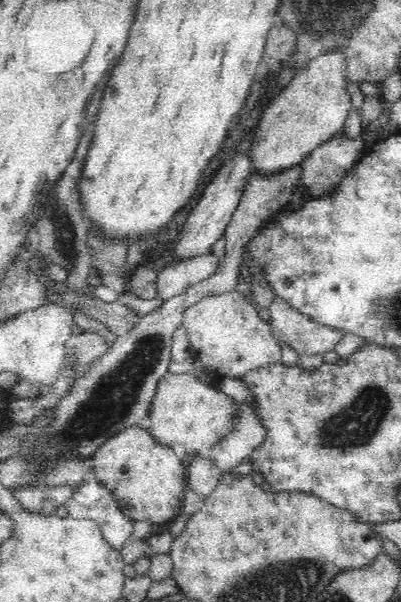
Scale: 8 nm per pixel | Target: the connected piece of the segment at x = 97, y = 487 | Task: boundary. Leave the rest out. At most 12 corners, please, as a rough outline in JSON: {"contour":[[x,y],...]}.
{"contour":[[95,476],[64,505],[69,517],[94,520],[119,552],[134,524]]}

